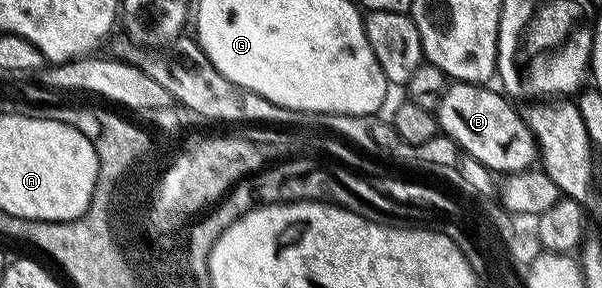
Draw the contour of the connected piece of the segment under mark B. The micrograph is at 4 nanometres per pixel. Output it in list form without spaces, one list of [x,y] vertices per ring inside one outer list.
[[[452,81],[439,101],[439,129],[496,175],[520,174],[522,170],[530,170],[539,157],[533,132],[525,124],[522,113],[514,110],[511,107],[514,105],[498,89],[491,88],[487,84]]]

